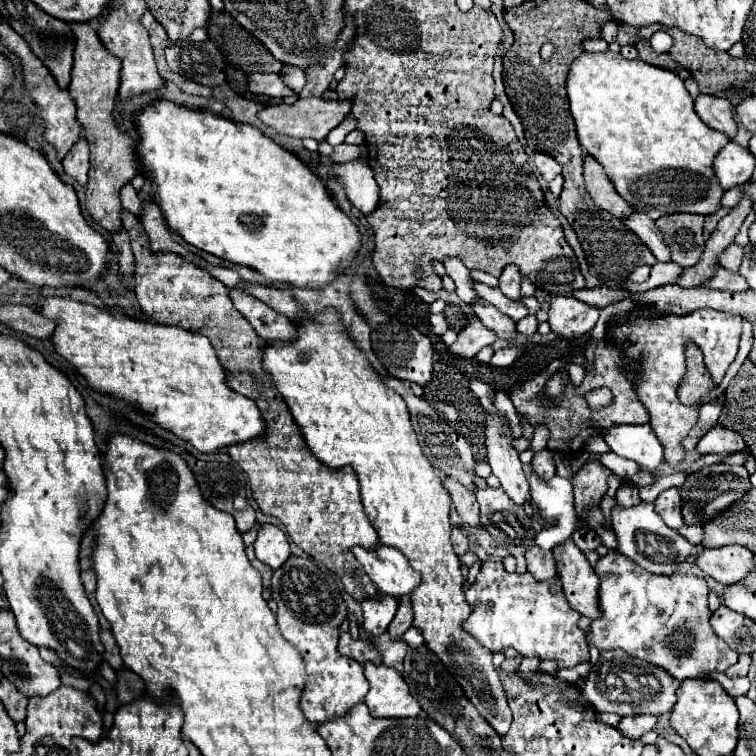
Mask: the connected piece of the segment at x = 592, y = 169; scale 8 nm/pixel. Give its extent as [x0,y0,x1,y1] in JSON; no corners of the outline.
[584,154,632,218]

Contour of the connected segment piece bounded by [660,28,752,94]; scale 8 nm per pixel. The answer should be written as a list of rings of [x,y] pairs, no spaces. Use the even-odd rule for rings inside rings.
[[[660,28],[660,30],[666,30],[674,38],[674,46],[670,48],[670,56],[694,76],[694,80],[698,82],[698,88],[702,92],[720,94],[724,90],[744,88],[752,80],[752,74],[746,72],[742,58],[732,58],[728,52],[706,48],[706,44],[702,44],[702,40],[698,40],[696,36],[690,36],[682,30],[676,30],[676,28]]]

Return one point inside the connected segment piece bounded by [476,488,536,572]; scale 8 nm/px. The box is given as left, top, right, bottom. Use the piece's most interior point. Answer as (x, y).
(510, 526)

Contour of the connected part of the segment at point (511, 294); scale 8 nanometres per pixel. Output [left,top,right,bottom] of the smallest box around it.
[498,264,520,300]

